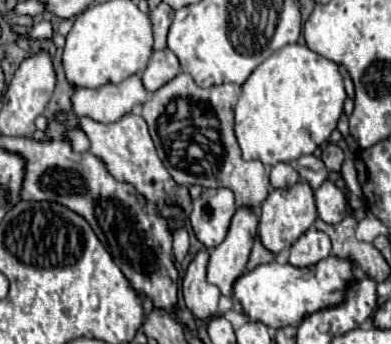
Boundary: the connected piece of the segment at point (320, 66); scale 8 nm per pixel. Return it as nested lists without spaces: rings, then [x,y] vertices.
[[[288,44],[276,50],[242,84],[242,96],[234,108],[236,114],[234,132],[242,148],[244,160],[260,160],[266,166],[274,166],[278,162],[292,162],[304,154],[314,154],[336,128],[344,100],[346,92],[338,64],[318,56],[308,46],[300,44]]]

